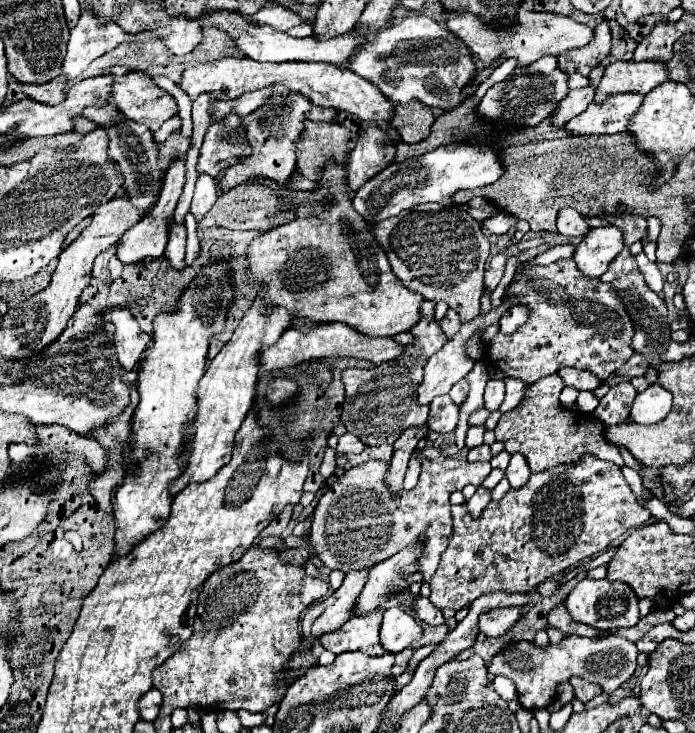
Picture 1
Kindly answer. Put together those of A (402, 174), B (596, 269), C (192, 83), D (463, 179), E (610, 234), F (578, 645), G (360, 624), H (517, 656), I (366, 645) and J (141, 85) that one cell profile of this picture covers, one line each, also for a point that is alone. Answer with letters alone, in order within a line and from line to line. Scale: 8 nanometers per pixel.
A D
B E
C
F H
G I
J

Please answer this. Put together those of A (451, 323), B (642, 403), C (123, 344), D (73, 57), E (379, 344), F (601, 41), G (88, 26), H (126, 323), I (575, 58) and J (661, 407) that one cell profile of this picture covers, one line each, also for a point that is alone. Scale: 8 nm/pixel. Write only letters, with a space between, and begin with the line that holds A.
A
B J
C H
D G
E
F I

